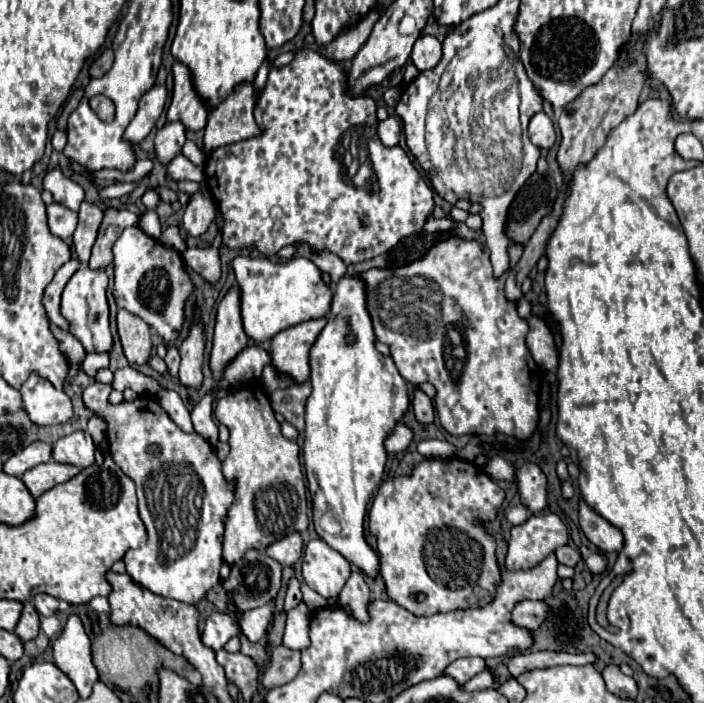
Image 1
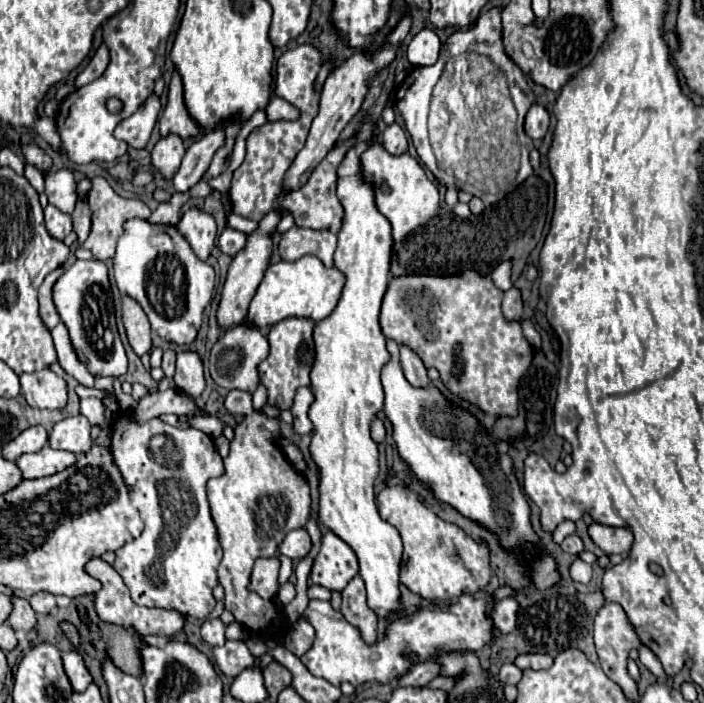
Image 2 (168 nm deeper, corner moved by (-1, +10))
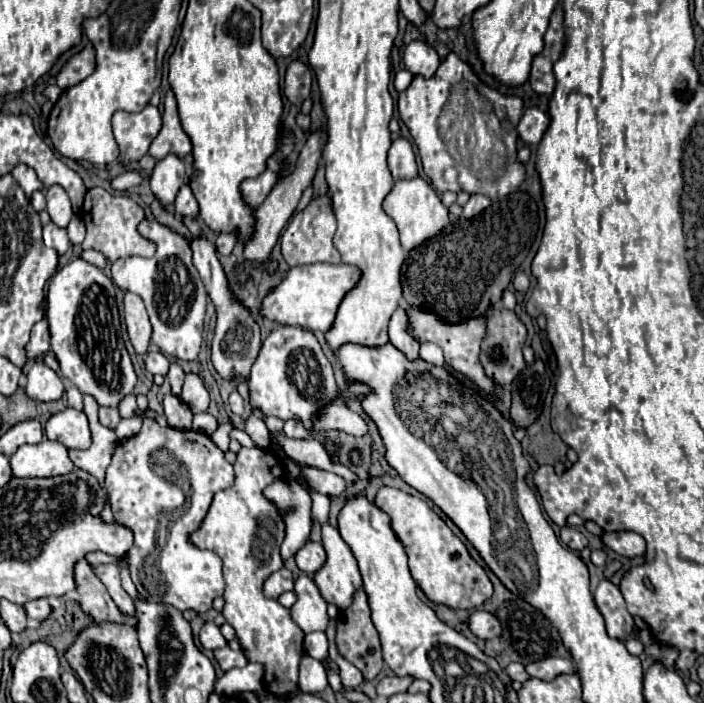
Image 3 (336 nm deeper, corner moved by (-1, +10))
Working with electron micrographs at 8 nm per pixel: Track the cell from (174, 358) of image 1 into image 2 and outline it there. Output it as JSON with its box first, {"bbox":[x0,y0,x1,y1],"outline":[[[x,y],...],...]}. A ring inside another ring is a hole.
{"bbox":[161,350,175,378],"outline":[[[165,350],[163,352],[163,362],[161,362],[161,368],[163,368],[163,372],[165,372],[165,376],[167,378],[173,378],[173,374],[175,374],[175,350]]]}

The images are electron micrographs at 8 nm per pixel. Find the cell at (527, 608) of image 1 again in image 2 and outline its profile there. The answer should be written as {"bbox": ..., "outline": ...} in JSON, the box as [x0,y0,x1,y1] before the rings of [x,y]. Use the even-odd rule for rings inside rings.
{"bbox":[493,598,517,634],"outline":[[[503,598],[493,608],[493,624],[501,634],[509,634],[517,626],[517,600]]]}

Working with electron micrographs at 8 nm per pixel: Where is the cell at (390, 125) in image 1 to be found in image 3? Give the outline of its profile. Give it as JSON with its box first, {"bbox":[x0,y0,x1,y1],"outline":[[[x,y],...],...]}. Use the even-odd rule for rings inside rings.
{"bbox":[389,138,417,180],"outline":[[[397,138],[389,148],[389,170],[395,180],[417,178],[417,162],[411,144],[405,138]]]}

